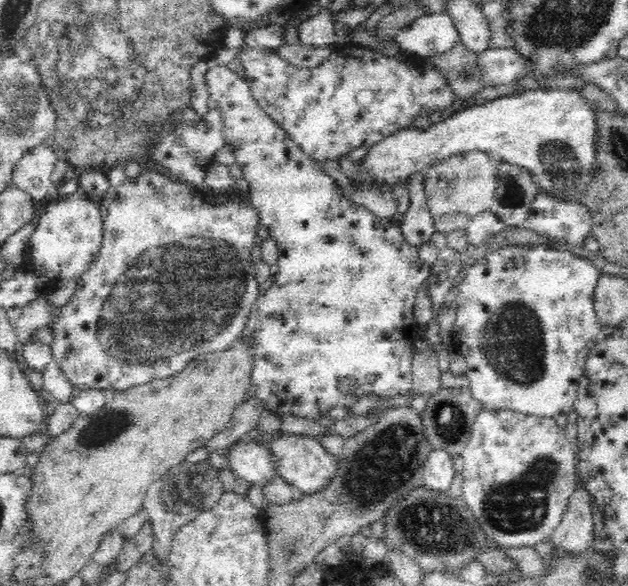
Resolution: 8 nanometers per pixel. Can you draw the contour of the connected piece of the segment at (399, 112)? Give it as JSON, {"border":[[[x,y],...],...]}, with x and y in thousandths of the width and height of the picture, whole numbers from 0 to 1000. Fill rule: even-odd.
{"border":[[[556,70],[533,78],[524,97],[516,101],[510,111],[500,113],[500,116],[478,116],[468,113],[468,109],[463,109],[459,102],[447,99],[439,82],[430,82],[428,78],[385,77],[377,85],[373,99],[382,102],[389,111],[390,135],[401,152],[404,167],[424,189],[424,195],[428,195],[446,217],[455,224],[455,229],[475,246],[481,259],[492,265],[495,273],[506,278],[518,278],[522,273],[541,273],[545,268],[553,268],[556,259],[568,253],[583,251],[586,254],[594,246],[599,246],[599,242],[621,232],[626,225],[656,217],[669,198],[685,198],[689,191],[709,193],[707,188],[710,184],[729,184],[729,177],[734,172],[734,169],[729,167],[728,157],[717,147],[709,123],[696,111],[691,111],[693,96],[666,96],[664,92],[645,89],[645,85],[639,85],[635,96],[618,96],[618,92],[611,92],[608,87],[599,87],[599,82],[586,82],[580,75],[561,75],[561,70]]]}

